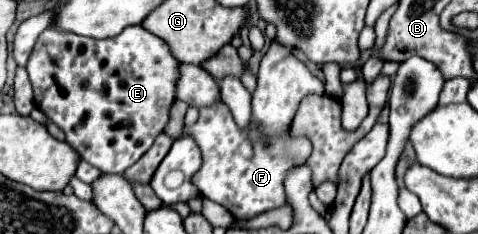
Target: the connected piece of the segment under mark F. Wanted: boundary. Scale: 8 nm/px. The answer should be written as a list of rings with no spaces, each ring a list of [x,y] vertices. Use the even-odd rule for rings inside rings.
[[[272,40],[258,70],[258,88],[252,94],[254,126],[250,130],[240,130],[234,124],[230,110],[224,104],[216,104],[200,110],[198,122],[184,128],[184,134],[192,134],[202,150],[204,162],[194,176],[200,192],[224,206],[236,218],[252,218],[260,212],[284,206],[284,174],[288,172],[288,166],[306,162],[312,148],[306,138],[288,136],[288,126],[298,110],[298,104],[308,94],[324,94],[324,82],[292,54],[290,46]],[[260,134],[270,138],[270,146],[262,144]]]

